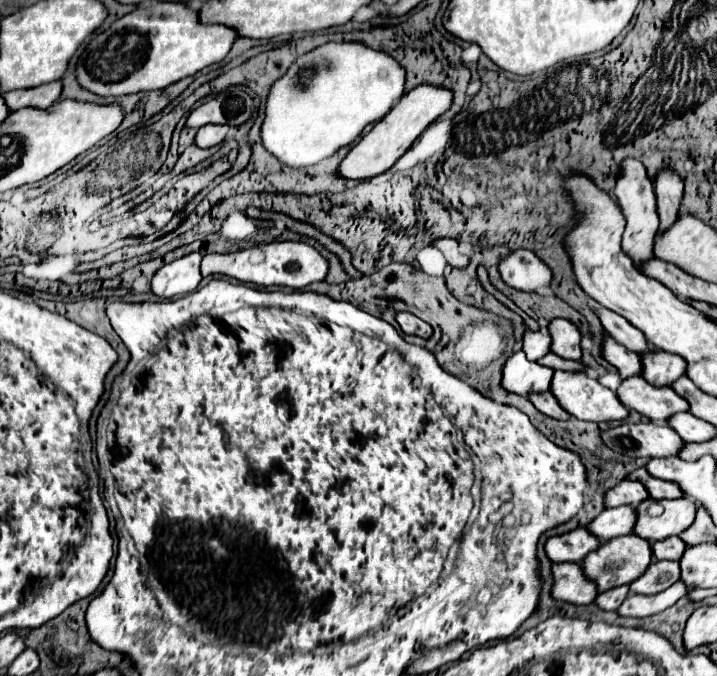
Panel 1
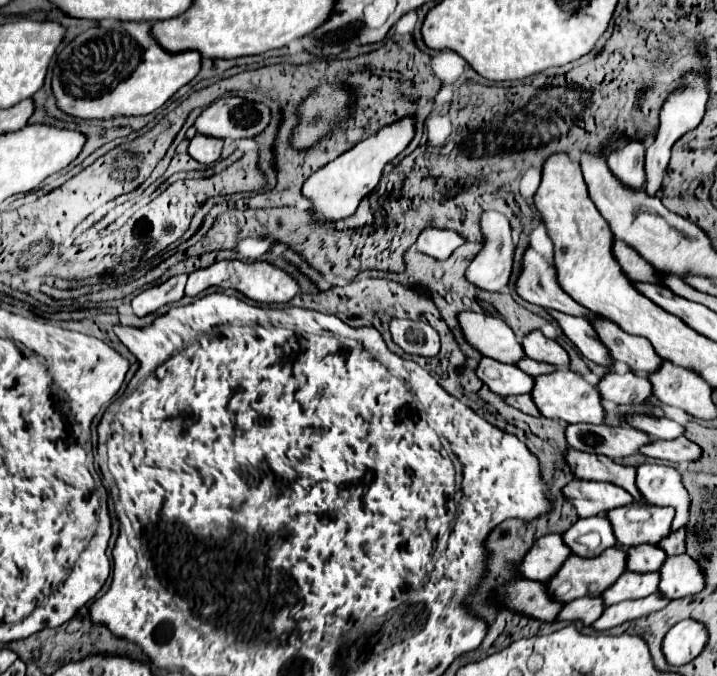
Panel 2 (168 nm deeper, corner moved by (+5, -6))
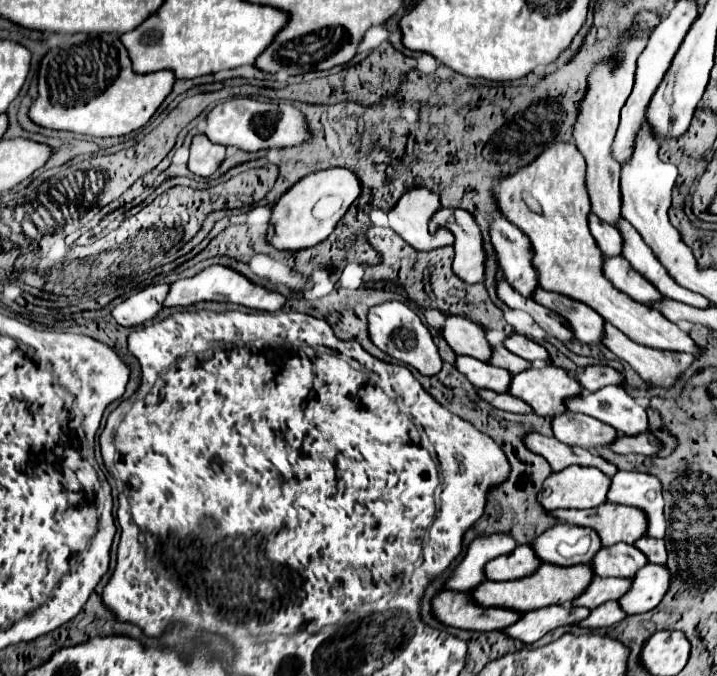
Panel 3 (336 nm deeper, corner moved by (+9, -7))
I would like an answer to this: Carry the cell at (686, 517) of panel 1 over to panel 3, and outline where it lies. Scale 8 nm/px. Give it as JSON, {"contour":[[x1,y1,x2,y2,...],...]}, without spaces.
{"contour":[[603,503,595,509,567,509,567,511,549,511,561,523,573,523,579,527,591,527,597,531,603,545,615,545,619,541,635,543,647,531,647,519,643,511,627,505]]}

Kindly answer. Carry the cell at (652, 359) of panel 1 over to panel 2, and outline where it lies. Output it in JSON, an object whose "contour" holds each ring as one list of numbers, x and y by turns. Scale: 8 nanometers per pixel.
{"contour":[[599,320,593,324,601,342,609,348,611,356,619,362,625,362,635,374,651,374,651,370,659,370,663,358,655,352,651,342,643,336,625,334,617,324,609,320]]}

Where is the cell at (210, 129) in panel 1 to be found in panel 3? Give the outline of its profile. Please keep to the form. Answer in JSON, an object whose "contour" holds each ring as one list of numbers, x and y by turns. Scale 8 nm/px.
{"contour":[[195,135,191,143,189,171,199,177,211,177,225,161,225,147,209,141,207,135]]}

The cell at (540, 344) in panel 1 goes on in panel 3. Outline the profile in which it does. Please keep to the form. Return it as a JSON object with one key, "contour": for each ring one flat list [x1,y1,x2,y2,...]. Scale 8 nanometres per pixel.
{"contour":[[449,315,445,319,441,335,457,355,469,355,481,361,487,361,491,357,491,347,485,339,483,329,465,317]]}

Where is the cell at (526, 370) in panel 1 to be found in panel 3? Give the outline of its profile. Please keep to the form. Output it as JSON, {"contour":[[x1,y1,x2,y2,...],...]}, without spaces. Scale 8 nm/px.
{"contour":[[457,355,455,359,455,367,477,389,491,389,499,393,505,393,509,389,511,373,505,369,487,365,485,361,477,361,473,357,461,357,461,355]]}

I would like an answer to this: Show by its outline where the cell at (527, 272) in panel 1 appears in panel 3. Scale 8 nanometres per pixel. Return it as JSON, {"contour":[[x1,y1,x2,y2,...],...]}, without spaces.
{"contour":[[439,209,431,217,431,231,439,227,449,229,455,235,455,255,453,255,453,271,465,283,483,283,483,239,481,231,475,225,471,213,463,209]]}

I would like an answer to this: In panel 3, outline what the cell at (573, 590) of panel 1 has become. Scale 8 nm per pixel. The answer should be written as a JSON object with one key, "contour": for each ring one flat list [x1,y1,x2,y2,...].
{"contour":[[441,591,431,601,431,611,437,621,447,627,457,627,465,631,493,631,515,623,521,615,511,609,479,607,471,601,469,593]]}

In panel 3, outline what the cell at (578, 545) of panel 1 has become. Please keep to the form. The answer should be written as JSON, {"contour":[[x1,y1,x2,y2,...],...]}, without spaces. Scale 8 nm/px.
{"contour":[[519,545,515,547,515,551,491,559,485,567,485,577,489,581,513,581,527,577,539,565,541,561,535,559,533,549,529,545]]}

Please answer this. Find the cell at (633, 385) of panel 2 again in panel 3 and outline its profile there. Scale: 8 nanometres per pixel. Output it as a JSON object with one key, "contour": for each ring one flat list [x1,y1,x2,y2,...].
{"contour":[[589,365,581,373,577,373,575,379,581,383,583,391,589,391,589,393,597,391,605,385,621,385,623,383,623,375,605,365]]}

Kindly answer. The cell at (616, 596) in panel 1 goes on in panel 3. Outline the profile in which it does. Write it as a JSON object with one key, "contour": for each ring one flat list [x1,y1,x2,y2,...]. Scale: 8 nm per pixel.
{"contour":[[551,605,551,607,541,607,535,611,527,611,521,615,521,619,509,627,503,629,503,633,511,639,519,639,523,643,535,643,539,641,545,633,561,627,561,625,573,625,587,617,589,611,583,607,573,607,573,605]]}

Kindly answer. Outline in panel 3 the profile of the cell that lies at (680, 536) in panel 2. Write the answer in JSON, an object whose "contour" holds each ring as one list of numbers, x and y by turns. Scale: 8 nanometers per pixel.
{"contour":[[637,539,633,545,639,547,639,551,643,551,643,555,647,557,649,563,655,565,663,565,667,561,667,549,665,549,665,541,663,539]]}

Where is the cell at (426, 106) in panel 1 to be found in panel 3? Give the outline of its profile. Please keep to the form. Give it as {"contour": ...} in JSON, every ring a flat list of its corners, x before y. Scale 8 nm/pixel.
{"contour":[[325,169,299,179,289,187,281,199,271,209,267,243,275,245,279,251,299,251,321,243,337,225,337,221,347,213,349,205,359,197,361,183,349,169]]}

